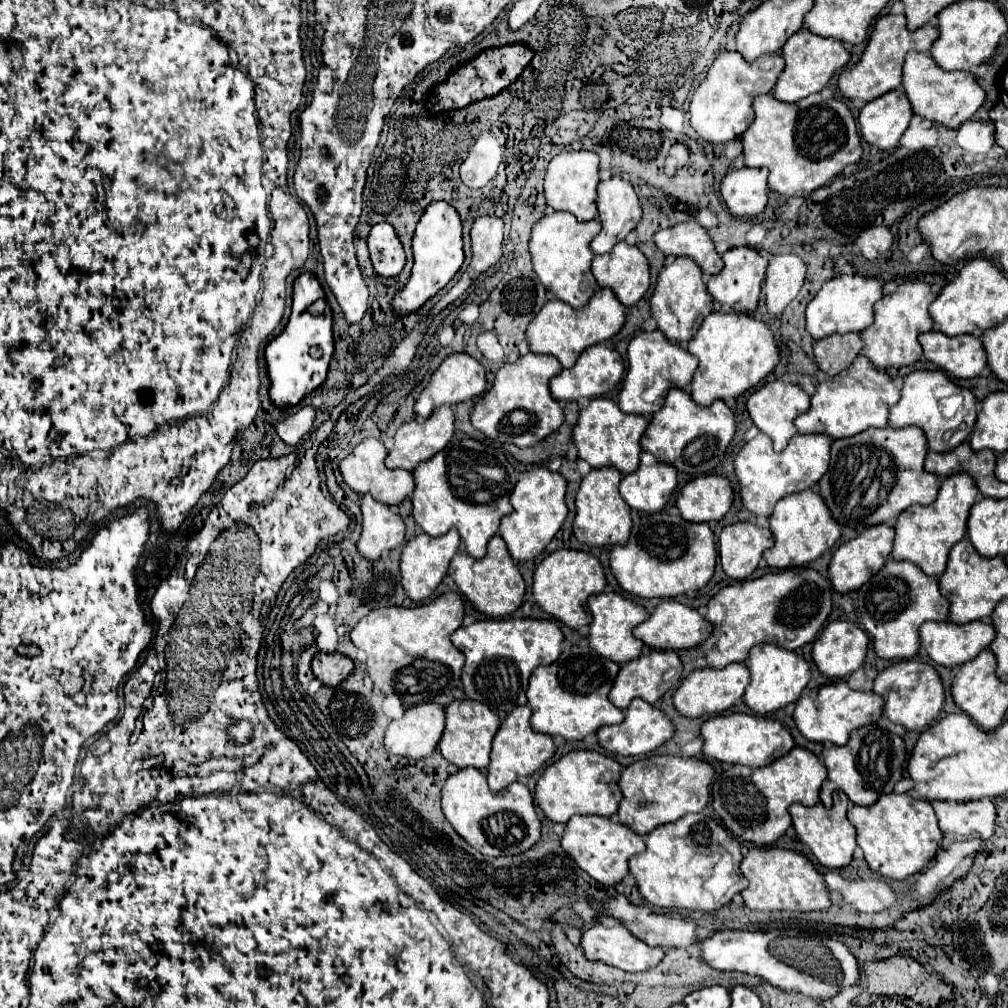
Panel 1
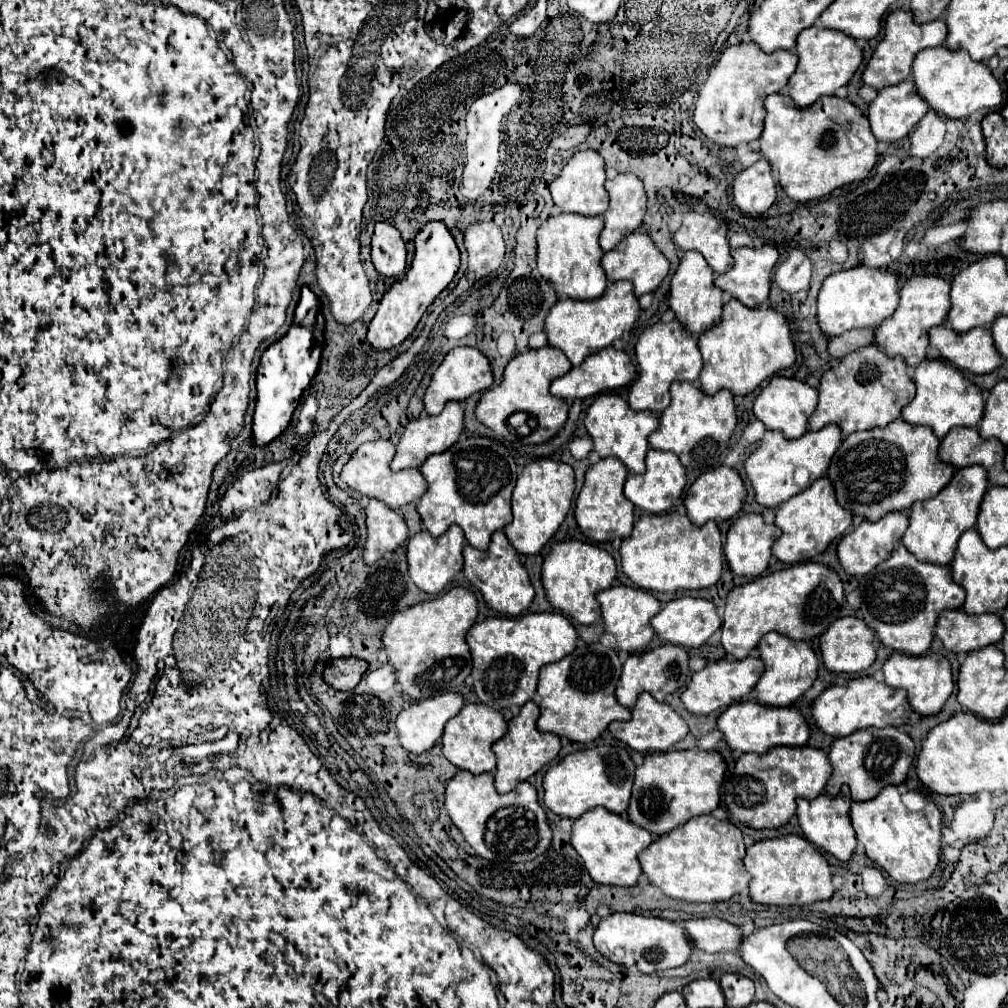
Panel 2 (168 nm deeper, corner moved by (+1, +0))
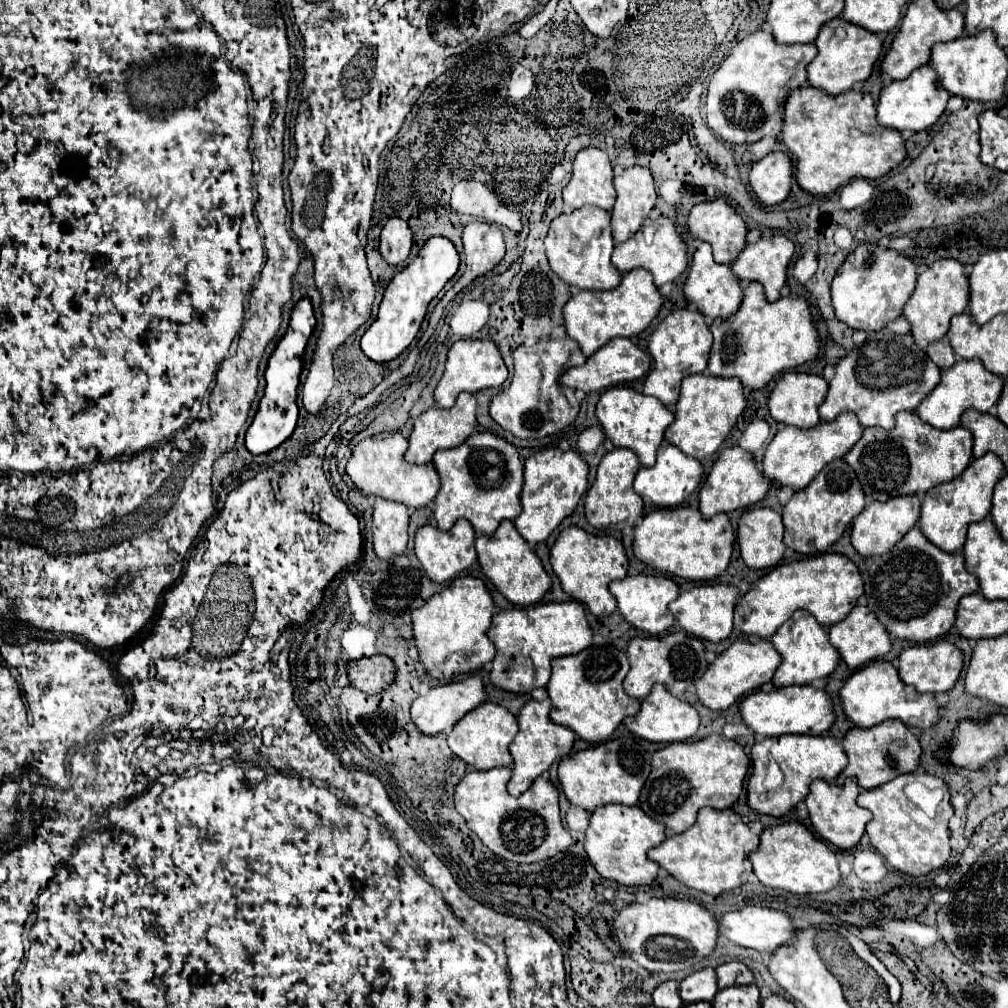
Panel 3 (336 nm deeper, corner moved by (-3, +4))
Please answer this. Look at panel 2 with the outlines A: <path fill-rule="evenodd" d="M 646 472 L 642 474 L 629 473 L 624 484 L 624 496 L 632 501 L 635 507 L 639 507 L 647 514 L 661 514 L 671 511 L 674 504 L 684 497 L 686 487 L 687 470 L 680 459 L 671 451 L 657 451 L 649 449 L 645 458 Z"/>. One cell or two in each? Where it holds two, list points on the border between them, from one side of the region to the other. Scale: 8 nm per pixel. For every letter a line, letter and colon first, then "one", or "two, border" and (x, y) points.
A: one

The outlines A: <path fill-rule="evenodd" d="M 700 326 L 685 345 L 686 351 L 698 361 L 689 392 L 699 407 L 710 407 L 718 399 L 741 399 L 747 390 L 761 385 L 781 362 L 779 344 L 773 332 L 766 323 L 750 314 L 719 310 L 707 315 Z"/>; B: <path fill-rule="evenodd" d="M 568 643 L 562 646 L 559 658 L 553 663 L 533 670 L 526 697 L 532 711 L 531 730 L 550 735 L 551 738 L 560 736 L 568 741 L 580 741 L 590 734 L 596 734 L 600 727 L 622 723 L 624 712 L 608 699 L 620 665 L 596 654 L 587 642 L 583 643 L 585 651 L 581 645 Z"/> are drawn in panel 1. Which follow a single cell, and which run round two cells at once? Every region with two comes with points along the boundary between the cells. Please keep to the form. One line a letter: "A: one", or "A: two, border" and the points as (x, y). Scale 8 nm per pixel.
A: one
B: one

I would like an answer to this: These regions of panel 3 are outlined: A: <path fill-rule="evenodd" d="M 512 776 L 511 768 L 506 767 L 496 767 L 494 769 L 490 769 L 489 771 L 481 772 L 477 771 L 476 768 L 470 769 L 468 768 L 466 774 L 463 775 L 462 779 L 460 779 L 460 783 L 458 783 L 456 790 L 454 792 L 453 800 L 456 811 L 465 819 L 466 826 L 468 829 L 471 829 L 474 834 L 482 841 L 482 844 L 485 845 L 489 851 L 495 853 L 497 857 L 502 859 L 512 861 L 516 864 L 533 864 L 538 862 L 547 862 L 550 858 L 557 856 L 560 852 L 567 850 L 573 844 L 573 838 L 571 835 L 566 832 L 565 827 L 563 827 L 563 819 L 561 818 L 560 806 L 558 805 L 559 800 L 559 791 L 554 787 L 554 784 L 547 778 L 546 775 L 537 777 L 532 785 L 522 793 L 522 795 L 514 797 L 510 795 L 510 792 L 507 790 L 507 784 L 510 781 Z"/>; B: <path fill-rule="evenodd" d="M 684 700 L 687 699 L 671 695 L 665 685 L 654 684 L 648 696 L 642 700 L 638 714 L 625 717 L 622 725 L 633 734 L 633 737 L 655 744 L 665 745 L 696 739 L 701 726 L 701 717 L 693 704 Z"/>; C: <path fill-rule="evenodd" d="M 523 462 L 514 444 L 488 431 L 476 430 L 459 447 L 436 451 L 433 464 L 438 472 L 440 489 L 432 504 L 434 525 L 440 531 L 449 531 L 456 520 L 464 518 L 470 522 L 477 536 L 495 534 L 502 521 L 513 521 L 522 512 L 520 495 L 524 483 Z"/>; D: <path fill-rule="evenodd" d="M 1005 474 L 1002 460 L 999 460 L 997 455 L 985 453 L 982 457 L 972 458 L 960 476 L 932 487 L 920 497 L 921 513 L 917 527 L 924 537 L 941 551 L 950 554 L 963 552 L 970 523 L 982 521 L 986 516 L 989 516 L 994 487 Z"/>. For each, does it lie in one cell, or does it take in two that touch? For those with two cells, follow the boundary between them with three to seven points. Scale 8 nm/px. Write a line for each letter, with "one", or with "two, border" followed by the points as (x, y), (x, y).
A: one
B: one
C: one
D: one

